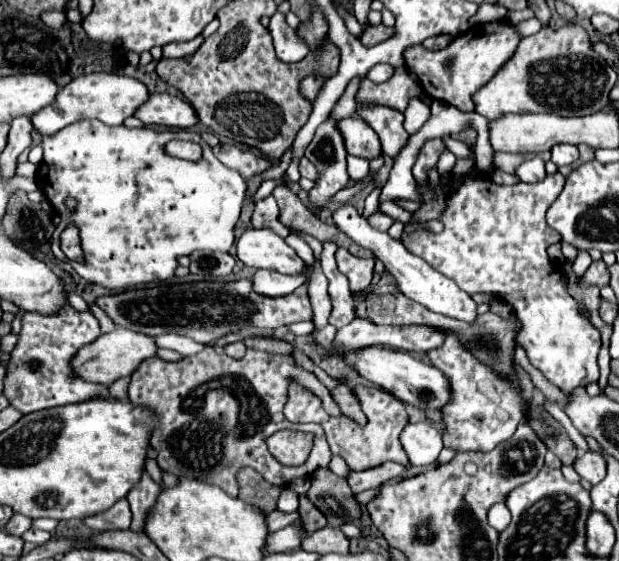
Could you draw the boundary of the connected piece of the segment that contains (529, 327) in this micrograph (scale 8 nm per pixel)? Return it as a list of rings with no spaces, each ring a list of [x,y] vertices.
[[[559,171],[531,185],[529,183],[497,185],[489,177],[467,177],[445,199],[445,209],[439,217],[439,221],[443,223],[441,233],[419,227],[417,231],[403,233],[401,241],[405,243],[407,251],[425,259],[441,275],[453,279],[463,291],[499,296],[506,301],[521,323],[517,343],[527,351],[531,365],[537,367],[561,391],[569,393],[577,385],[587,385],[599,379],[597,353],[601,349],[601,335],[579,313],[577,301],[567,293],[563,285],[563,273],[559,271],[559,265],[555,265],[547,255],[547,247],[551,243],[561,241],[561,237],[555,229],[551,229],[545,223],[545,213],[561,193],[563,185],[565,185],[565,177]]]

